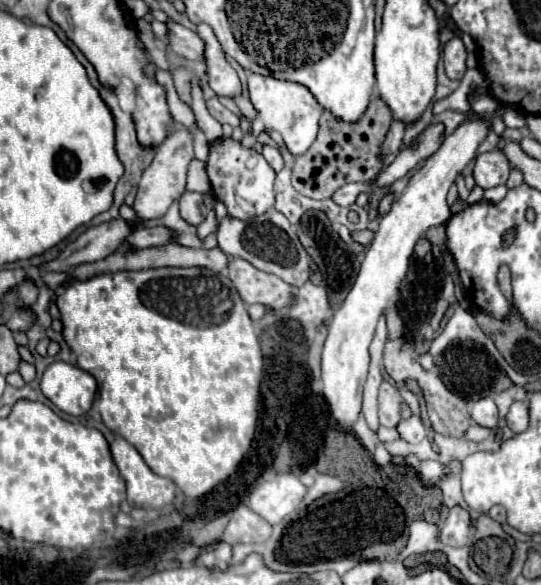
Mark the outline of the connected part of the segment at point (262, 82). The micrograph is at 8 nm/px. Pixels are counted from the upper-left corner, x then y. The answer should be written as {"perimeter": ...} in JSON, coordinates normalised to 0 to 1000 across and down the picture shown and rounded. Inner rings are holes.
{"perimeter":[[[471,125],[460,128],[457,149],[464,176],[475,190],[475,200],[468,203],[468,221],[475,221],[479,227],[512,224],[542,265],[567,262],[567,255],[579,248],[586,234],[586,210],[597,193],[593,179],[582,173],[575,156],[553,142],[516,138],[508,132],[486,132]]]}

